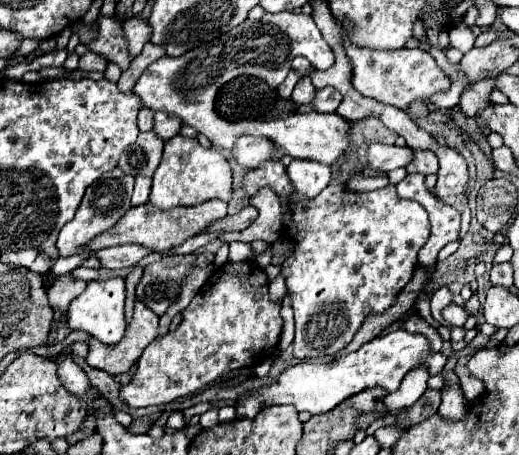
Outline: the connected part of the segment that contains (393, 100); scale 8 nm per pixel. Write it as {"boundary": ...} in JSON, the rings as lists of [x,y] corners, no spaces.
{"boundary":[[[341,29],[341,39],[343,39],[343,49],[351,61],[351,83],[365,97],[371,97],[385,105],[393,105],[397,109],[407,109],[409,103],[415,99],[427,103],[427,99],[435,91],[449,89],[449,79],[437,67],[435,59],[423,49],[377,51],[359,47],[347,37],[347,29]]]}

